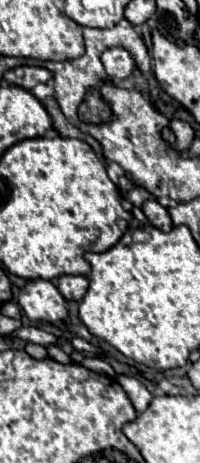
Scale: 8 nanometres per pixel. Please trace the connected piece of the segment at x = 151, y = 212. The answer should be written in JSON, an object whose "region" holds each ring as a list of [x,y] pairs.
{"region":[[[149,201],[147,205],[143,205],[143,213],[153,221],[155,227],[159,227],[159,229],[169,229],[171,227],[171,217],[167,215],[167,209],[157,205],[155,201]]]}

